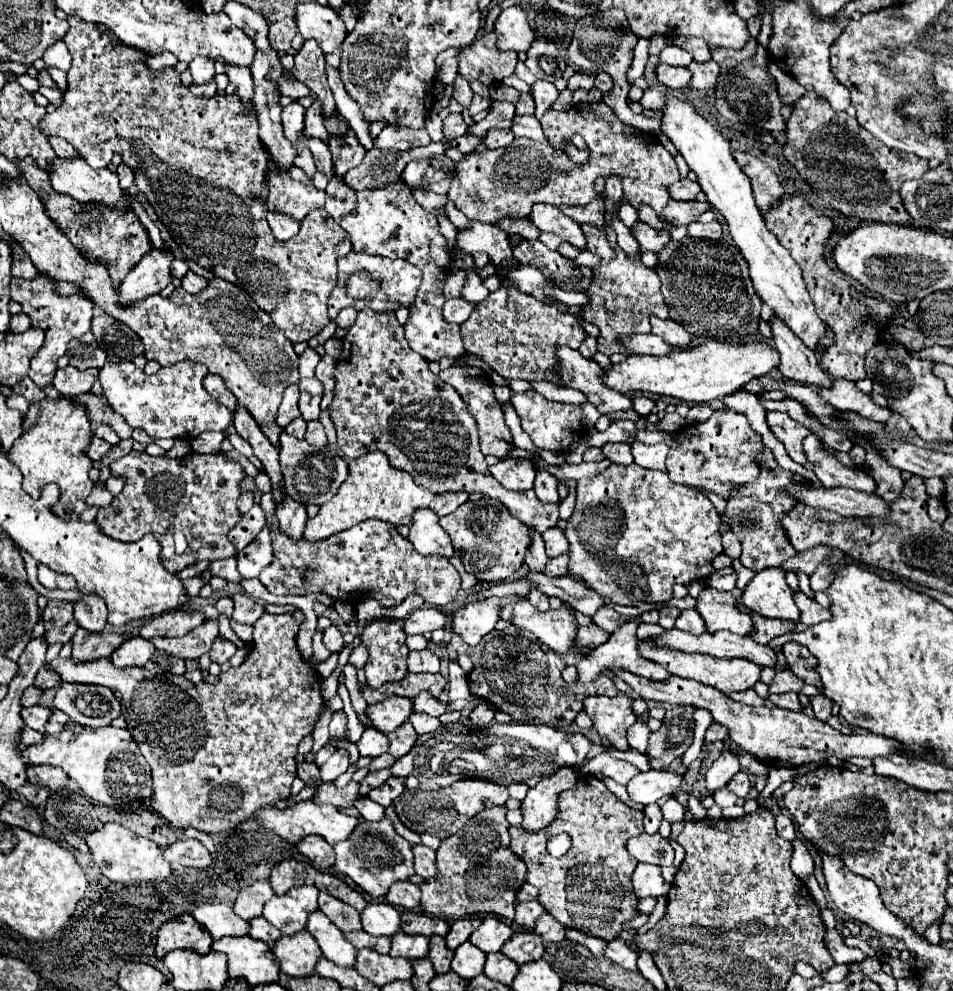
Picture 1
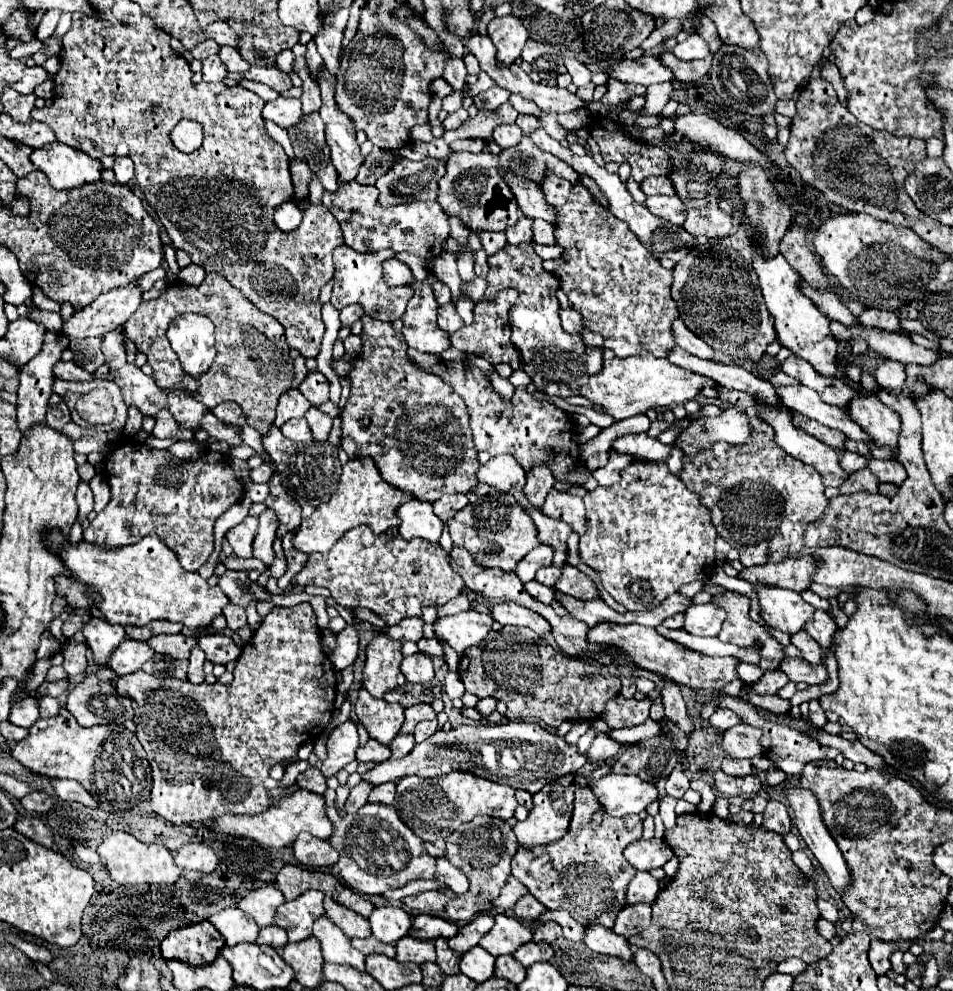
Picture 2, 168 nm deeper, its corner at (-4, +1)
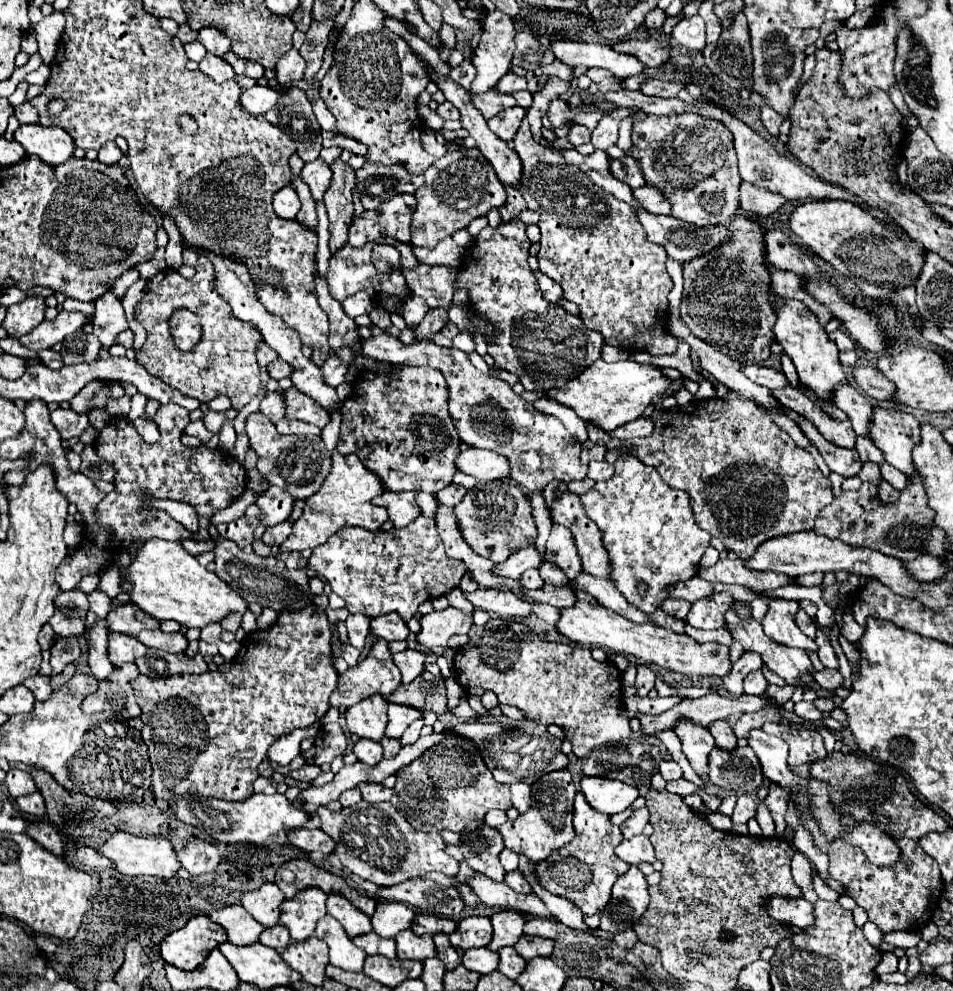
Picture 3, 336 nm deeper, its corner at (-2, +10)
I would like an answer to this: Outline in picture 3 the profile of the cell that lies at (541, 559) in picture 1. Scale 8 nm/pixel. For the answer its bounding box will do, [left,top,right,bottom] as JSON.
[540,561,568,587]

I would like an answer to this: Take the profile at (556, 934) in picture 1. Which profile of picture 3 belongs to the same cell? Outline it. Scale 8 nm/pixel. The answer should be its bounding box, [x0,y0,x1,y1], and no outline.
[524,919,558,939]

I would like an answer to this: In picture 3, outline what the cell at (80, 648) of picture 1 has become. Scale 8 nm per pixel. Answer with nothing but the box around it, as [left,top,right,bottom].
[50,639,82,675]

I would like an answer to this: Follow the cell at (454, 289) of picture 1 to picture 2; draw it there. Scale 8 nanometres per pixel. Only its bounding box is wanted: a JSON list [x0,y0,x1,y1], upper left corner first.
[434,282,452,304]

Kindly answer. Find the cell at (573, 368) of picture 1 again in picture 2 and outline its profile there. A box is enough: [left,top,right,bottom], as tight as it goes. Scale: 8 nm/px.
[484,244,602,398]

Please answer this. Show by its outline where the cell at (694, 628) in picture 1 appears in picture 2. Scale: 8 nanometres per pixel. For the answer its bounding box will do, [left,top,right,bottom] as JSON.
[684,604,724,636]

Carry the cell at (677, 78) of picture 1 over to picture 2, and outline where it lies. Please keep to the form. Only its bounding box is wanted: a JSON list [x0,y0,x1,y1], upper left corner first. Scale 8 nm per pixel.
[610,54,674,84]

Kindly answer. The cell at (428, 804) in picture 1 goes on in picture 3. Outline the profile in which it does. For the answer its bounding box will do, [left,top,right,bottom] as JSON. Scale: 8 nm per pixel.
[390,735,512,831]

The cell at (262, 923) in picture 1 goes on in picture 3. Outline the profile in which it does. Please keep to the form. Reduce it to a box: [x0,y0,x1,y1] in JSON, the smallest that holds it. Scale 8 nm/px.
[260,925,290,949]

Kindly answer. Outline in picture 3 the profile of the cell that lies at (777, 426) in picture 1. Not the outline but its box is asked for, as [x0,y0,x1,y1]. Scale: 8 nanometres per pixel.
[804,407,856,449]

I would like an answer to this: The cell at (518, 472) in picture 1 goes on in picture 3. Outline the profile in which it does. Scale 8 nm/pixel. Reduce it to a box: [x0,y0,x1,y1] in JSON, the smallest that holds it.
[456,449,508,481]

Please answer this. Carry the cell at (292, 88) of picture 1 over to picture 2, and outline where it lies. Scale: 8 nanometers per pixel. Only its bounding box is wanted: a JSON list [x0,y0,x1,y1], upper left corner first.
[242,66,292,92]

